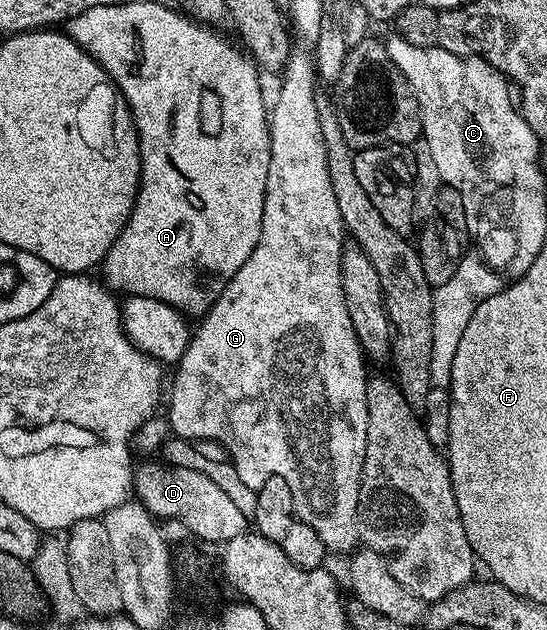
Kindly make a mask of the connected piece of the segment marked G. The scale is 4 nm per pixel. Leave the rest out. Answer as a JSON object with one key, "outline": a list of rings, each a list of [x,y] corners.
{"outline":[[[298,54],[291,55],[286,62],[286,67],[280,73],[280,79],[282,79],[282,85],[278,88],[278,97],[272,100],[272,107],[268,112],[270,161],[268,162],[268,178],[264,194],[260,242],[256,242],[256,250],[252,250],[252,254],[248,254],[248,262],[244,262],[244,266],[240,266],[240,270],[236,270],[236,274],[230,279],[228,286],[224,286],[222,293],[214,299],[214,304],[210,307],[209,312],[197,321],[198,326],[196,324],[193,329],[190,344],[173,369],[175,370],[174,385],[171,388],[169,385],[168,388],[168,400],[170,396],[168,419],[171,433],[175,437],[182,437],[193,442],[215,440],[216,443],[223,444],[227,452],[225,455],[234,464],[237,473],[240,474],[241,481],[246,486],[257,490],[260,486],[264,486],[264,482],[268,482],[270,476],[284,478],[284,482],[292,494],[294,513],[298,515],[298,519],[304,521],[312,530],[316,530],[320,542],[331,553],[346,551],[349,553],[359,543],[356,510],[360,498],[364,450],[368,438],[367,361],[364,359],[360,342],[356,338],[356,330],[352,330],[352,318],[348,318],[348,306],[344,302],[344,286],[340,286],[340,258],[344,243],[344,229],[340,206],[336,206],[336,194],[332,194],[332,178],[328,176],[326,147],[324,146],[324,138],[320,134],[320,122],[314,101],[316,67],[313,59],[307,58],[305,60]]]}

